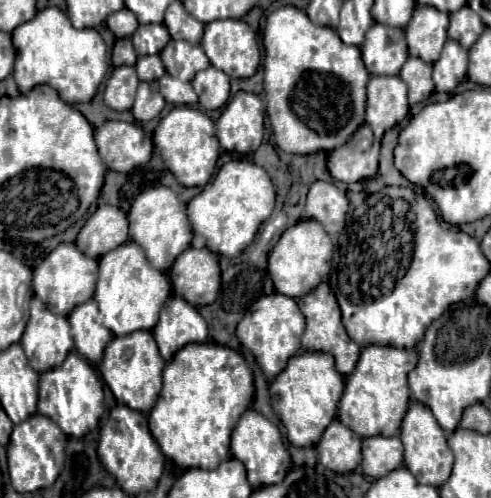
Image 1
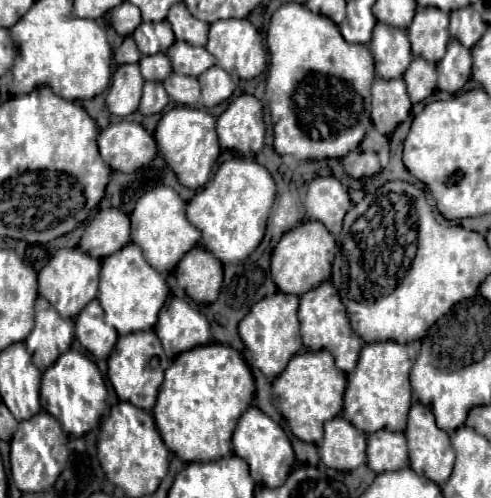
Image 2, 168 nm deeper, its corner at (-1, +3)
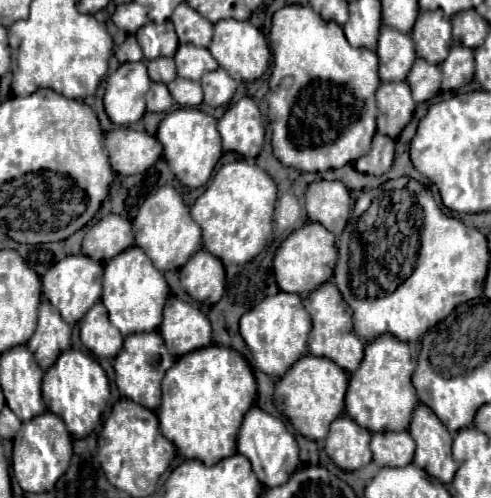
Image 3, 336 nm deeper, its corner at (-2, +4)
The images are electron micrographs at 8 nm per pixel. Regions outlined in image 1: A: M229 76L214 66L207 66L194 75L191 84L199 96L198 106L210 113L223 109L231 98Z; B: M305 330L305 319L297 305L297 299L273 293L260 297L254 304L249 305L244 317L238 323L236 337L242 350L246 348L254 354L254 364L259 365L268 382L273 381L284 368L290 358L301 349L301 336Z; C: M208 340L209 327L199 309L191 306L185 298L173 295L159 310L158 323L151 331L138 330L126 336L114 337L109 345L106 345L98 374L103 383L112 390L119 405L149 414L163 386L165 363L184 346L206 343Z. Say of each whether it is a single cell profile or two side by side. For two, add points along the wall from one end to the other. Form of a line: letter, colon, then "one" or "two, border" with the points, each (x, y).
A: one
B: one
C: two, border (151, 331), (158, 353), (166, 361)

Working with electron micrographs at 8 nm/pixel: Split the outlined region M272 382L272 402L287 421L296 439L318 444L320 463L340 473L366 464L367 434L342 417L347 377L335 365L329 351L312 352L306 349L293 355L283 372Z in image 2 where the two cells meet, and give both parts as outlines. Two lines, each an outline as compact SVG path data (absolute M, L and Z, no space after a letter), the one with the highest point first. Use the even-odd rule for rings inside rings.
M306 349L293 355L283 372L272 382L272 402L287 421L290 433L296 439L320 444L326 421L342 414L347 377L335 365L329 351L312 352Z
M342 415L326 421L322 443L318 444L320 463L340 473L366 464L367 434L355 428Z

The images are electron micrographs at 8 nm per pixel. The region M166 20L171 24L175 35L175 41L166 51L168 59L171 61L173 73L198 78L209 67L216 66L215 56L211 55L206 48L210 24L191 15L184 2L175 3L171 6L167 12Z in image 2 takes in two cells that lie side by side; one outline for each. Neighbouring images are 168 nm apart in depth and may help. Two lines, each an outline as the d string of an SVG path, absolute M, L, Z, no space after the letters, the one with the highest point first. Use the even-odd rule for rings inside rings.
M184 2L171 6L166 20L171 24L175 40L183 40L195 46L206 46L210 24L191 15Z
M175 40L166 51L171 61L172 72L198 78L209 67L216 66L215 56L206 46L195 46L183 40Z

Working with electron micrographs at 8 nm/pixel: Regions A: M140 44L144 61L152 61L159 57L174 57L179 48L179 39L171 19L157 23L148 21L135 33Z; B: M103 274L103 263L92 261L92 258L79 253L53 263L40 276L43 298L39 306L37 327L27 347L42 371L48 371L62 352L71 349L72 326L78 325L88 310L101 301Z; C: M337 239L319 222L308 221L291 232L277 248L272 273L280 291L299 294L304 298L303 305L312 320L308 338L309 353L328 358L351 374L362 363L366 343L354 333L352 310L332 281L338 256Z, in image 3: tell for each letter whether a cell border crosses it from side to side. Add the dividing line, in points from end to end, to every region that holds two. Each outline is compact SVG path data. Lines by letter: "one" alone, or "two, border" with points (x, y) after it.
A: one
B: two, border (43, 298), (58, 312), (71, 326)
C: two, border (331, 281), (321, 283), (304, 298)

